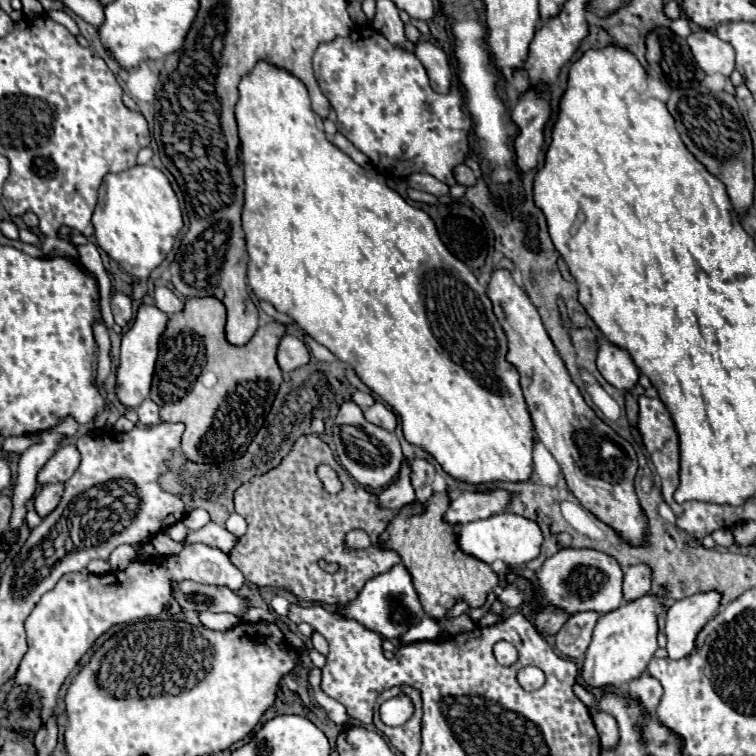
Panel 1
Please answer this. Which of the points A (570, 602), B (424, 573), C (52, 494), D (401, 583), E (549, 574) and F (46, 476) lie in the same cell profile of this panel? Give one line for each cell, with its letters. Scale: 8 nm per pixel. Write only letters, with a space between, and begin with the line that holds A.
A E
B
C
D
F

